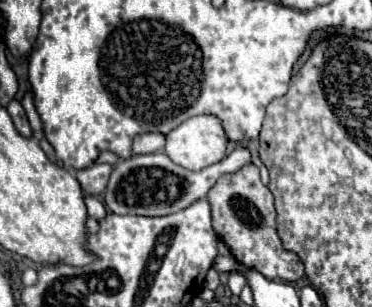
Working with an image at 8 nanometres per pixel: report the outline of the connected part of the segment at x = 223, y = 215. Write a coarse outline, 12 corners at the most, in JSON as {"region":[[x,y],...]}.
{"region":[[249,164],[207,192],[235,260],[297,282],[303,262],[277,236],[273,194]]}

